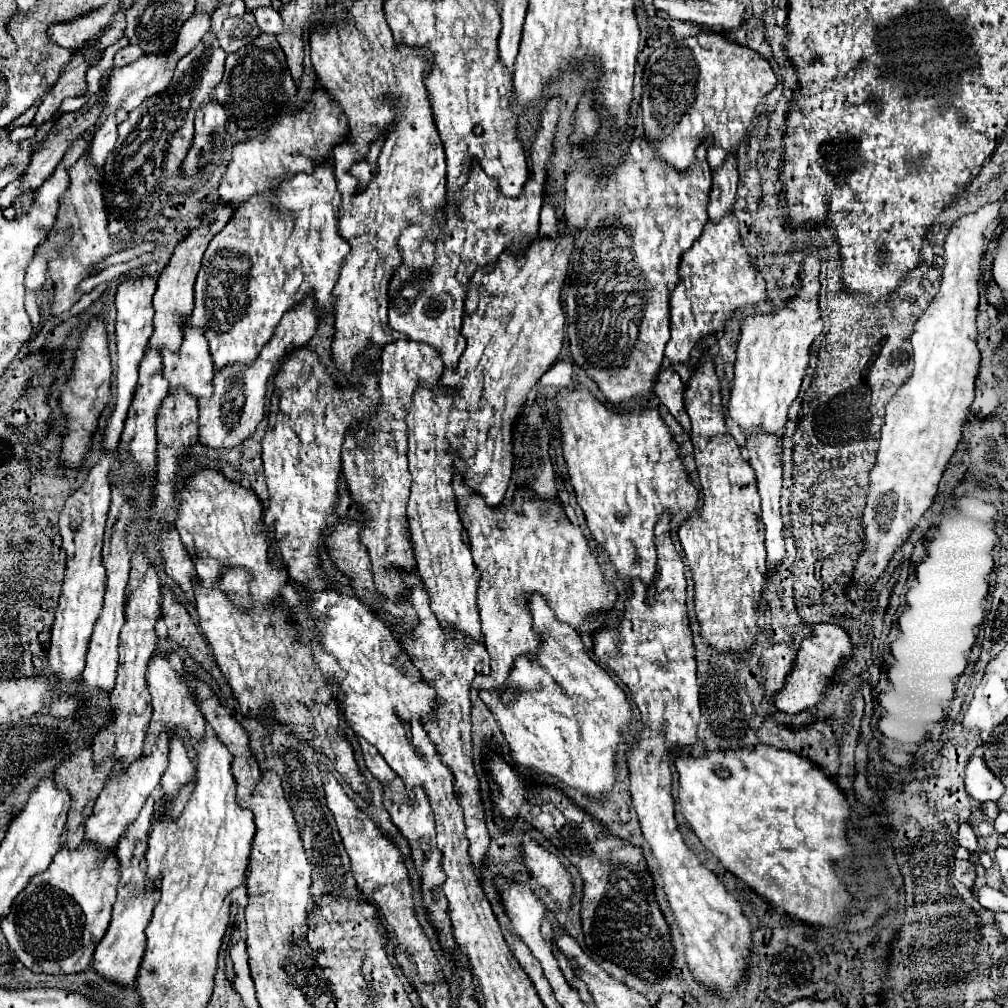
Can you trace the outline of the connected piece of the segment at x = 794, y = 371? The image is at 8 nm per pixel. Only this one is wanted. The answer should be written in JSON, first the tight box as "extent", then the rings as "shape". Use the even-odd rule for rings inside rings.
{"extent":[728,254,822,438],"shape":[[[820,254],[804,256],[800,268],[802,270],[798,278],[802,288],[790,296],[784,308],[774,314],[748,316],[740,326],[742,336],[736,350],[738,358],[734,368],[734,386],[728,414],[734,422],[738,422],[748,438],[758,426],[782,438],[784,424],[788,420],[788,408],[798,396],[802,380],[806,376],[810,344],[822,332],[822,318],[818,308]]]}

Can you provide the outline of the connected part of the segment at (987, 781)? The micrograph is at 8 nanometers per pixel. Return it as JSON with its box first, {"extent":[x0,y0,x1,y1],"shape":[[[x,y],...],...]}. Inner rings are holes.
{"extent":[966,756,1004,802],"shape":[[[980,756],[970,758],[966,766],[966,792],[978,802],[998,800],[1004,794],[1002,782],[986,768]]]}

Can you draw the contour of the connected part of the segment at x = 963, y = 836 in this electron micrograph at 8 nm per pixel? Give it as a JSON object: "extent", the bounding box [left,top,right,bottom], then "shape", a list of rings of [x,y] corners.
{"extent":[958,824,976,852],"shape":[[[960,824],[958,844],[964,846],[968,852],[974,852],[976,850],[976,834],[974,834],[974,830],[972,830],[970,824]]]}

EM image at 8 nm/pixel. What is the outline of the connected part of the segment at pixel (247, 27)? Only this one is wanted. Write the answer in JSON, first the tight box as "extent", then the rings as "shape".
{"extent":[216,12,260,54],"shape":[[[246,12],[244,16],[226,18],[220,32],[216,32],[216,38],[220,42],[220,48],[226,54],[232,54],[240,50],[242,46],[250,44],[260,34],[260,28],[256,26],[256,20],[252,12]]]}

